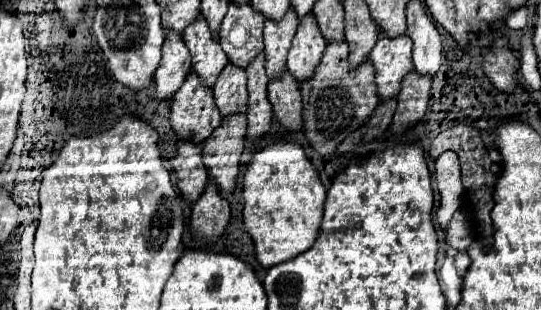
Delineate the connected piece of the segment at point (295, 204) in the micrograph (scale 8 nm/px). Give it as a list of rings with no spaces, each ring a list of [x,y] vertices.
[[[276,140],[254,152],[244,170],[244,226],[254,238],[258,262],[264,268],[280,264],[308,250],[322,222],[326,188],[300,144]]]

